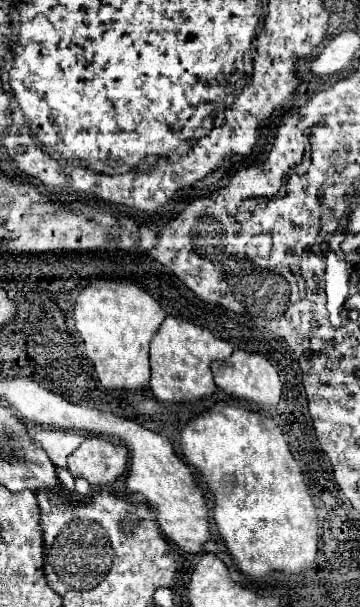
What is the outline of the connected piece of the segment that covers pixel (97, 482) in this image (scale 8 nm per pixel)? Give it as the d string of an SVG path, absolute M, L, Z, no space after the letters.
M86 438L70 456L68 470L74 478L84 478L90 486L104 486L126 472L128 450L104 438Z

